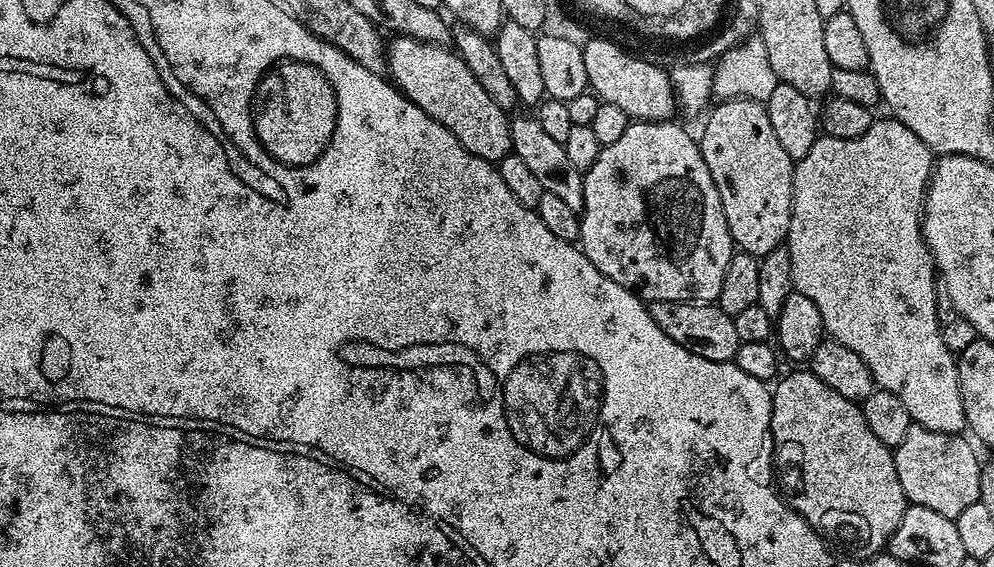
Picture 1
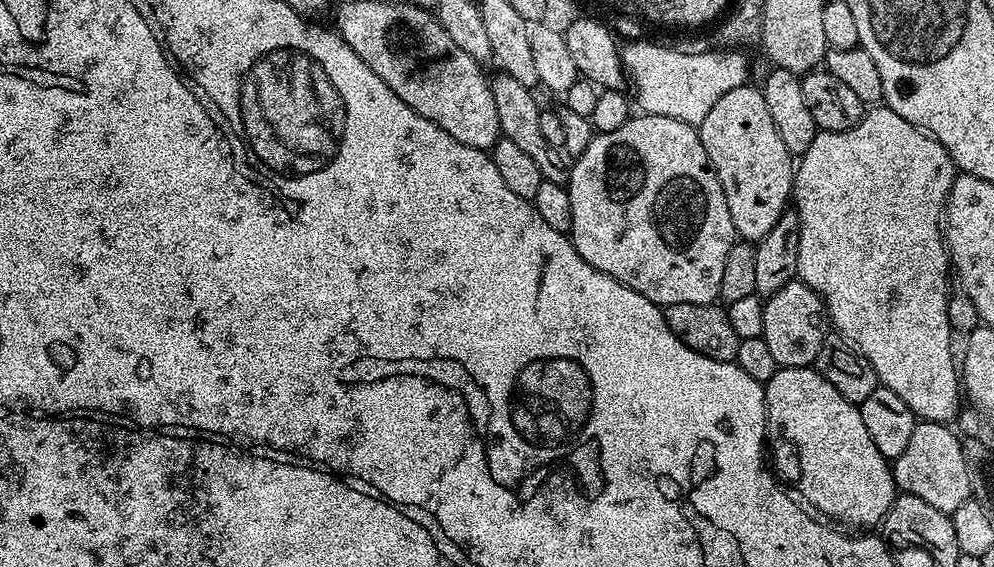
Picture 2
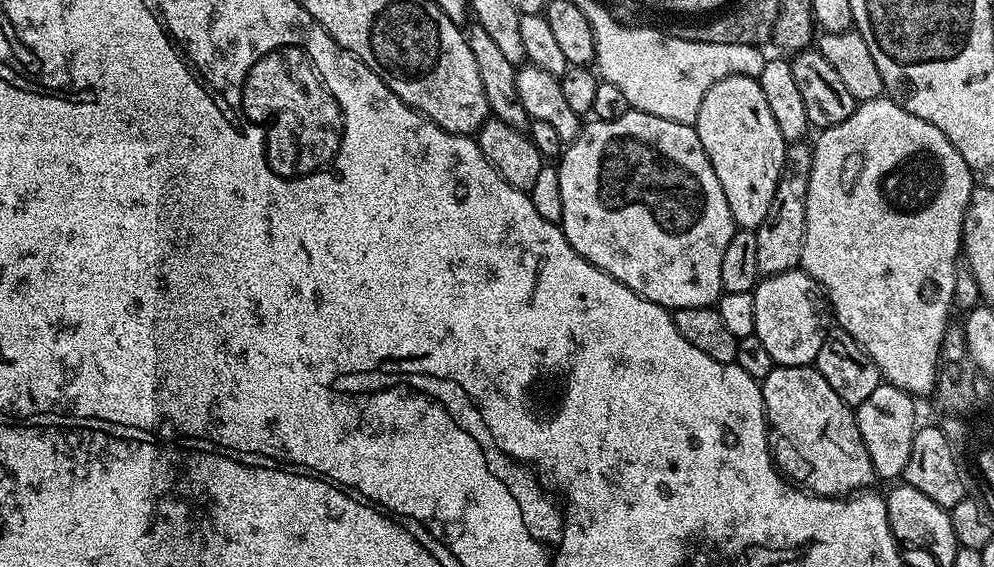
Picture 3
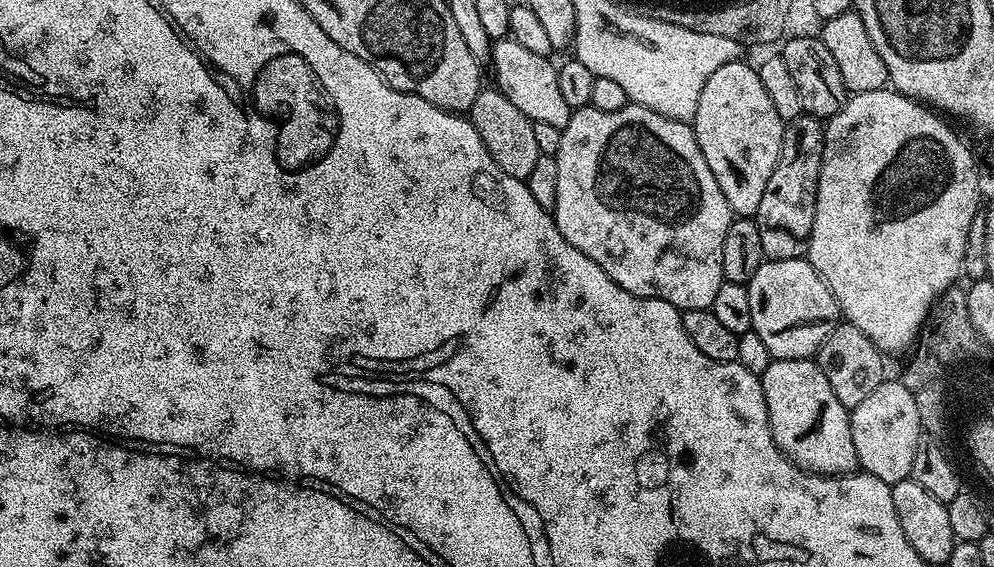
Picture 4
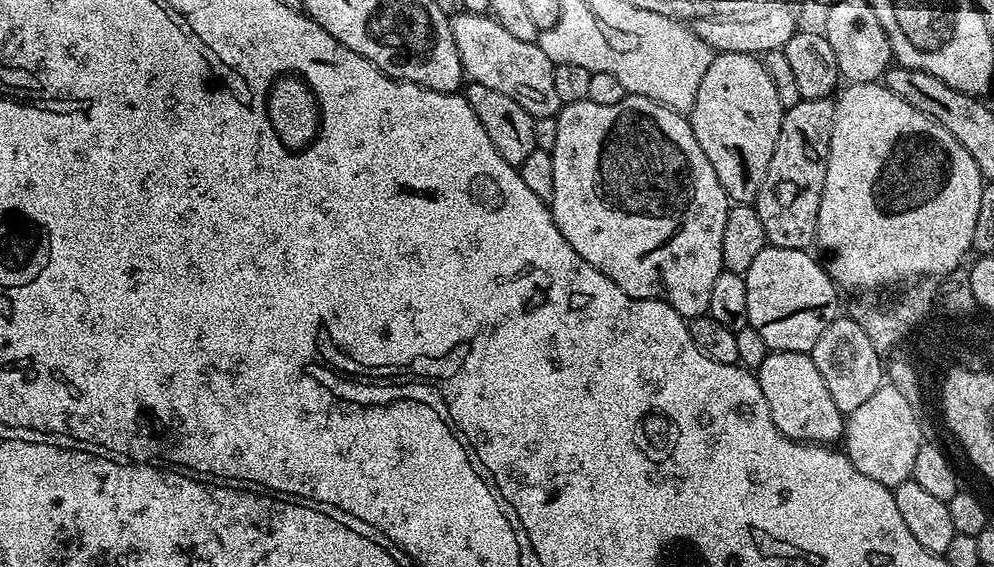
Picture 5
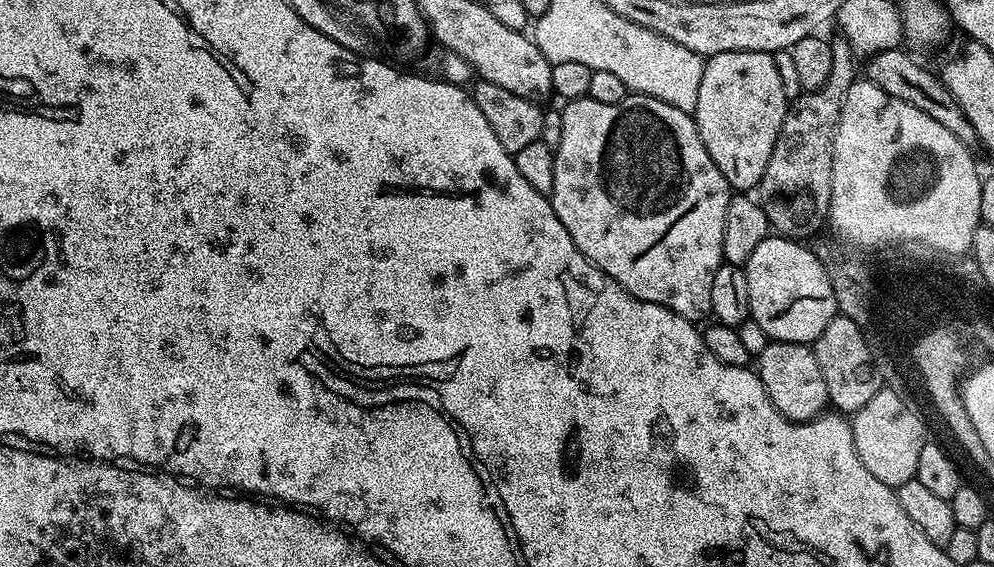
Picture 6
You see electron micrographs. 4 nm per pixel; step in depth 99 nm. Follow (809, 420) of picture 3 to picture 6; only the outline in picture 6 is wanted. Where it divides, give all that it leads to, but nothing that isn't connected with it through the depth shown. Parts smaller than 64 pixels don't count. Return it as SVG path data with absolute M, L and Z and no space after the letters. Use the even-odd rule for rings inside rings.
M774 340L758 357L758 375L770 402L788 420L803 422L814 420L825 411L828 404L826 382L822 382L822 370L818 370L818 358L809 345Z

